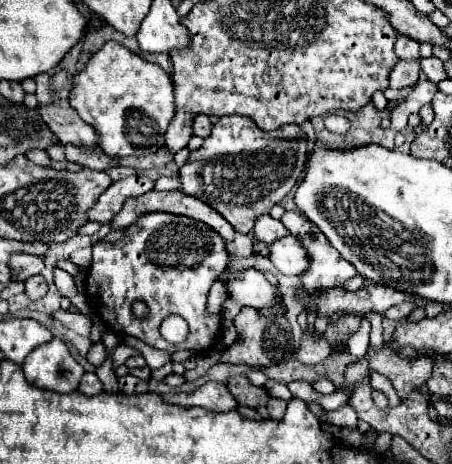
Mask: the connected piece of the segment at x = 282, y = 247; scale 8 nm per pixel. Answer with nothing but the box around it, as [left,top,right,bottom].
[270,235,310,275]

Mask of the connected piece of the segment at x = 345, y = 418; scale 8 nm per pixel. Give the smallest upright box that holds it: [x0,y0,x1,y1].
[328,405,358,427]

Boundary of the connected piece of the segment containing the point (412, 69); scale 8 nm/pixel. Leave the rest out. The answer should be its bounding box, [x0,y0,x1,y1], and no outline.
[390,61,420,89]

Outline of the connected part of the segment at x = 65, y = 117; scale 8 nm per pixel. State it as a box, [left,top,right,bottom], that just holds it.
[40,99,100,151]

